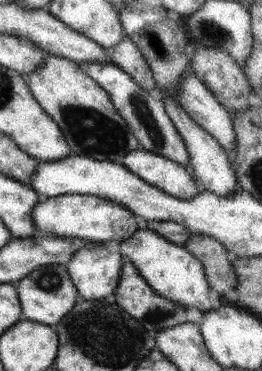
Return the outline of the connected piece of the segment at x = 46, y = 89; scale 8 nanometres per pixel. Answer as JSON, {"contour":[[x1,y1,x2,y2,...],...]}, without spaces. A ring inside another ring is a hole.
{"contour":[[48,54,44,64,25,78,40,107,62,130,70,146,70,156,84,154,90,159,106,156,102,158,104,161,122,164,129,153,141,150,135,134,116,110,107,91,88,76,76,61]]}

